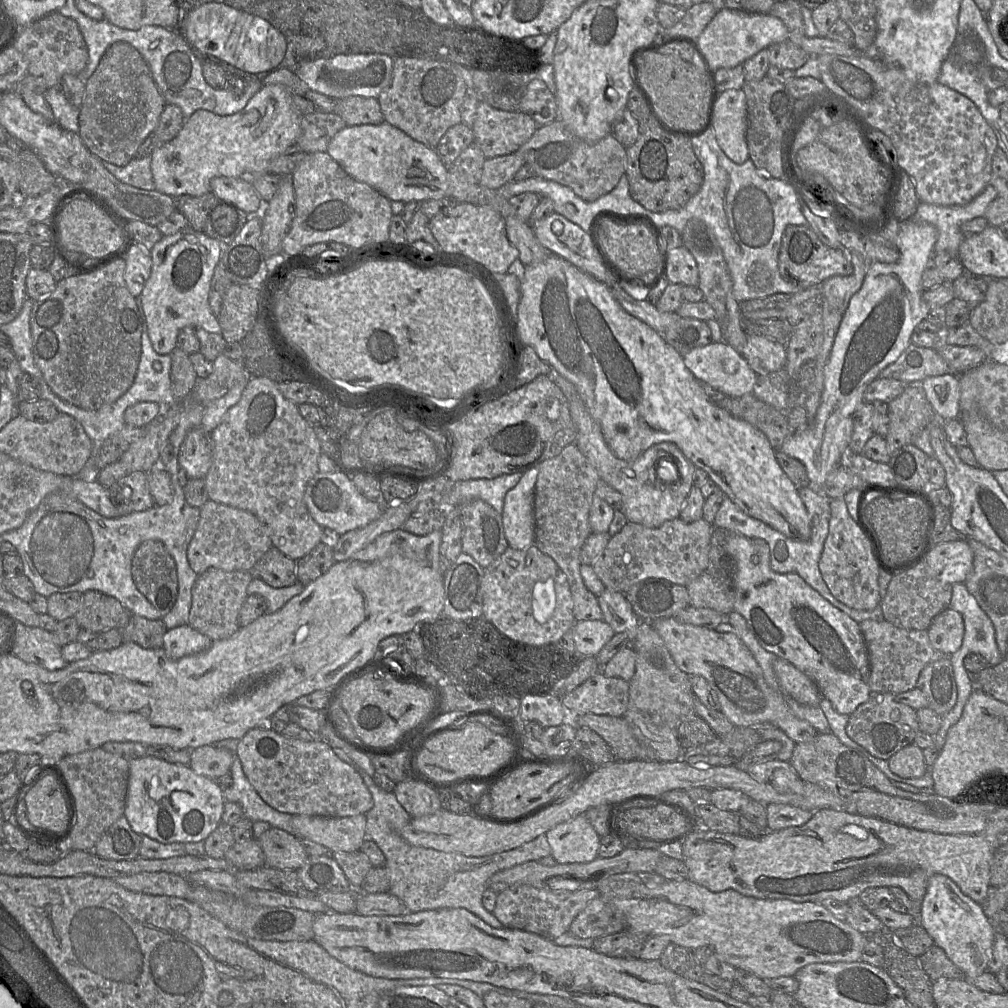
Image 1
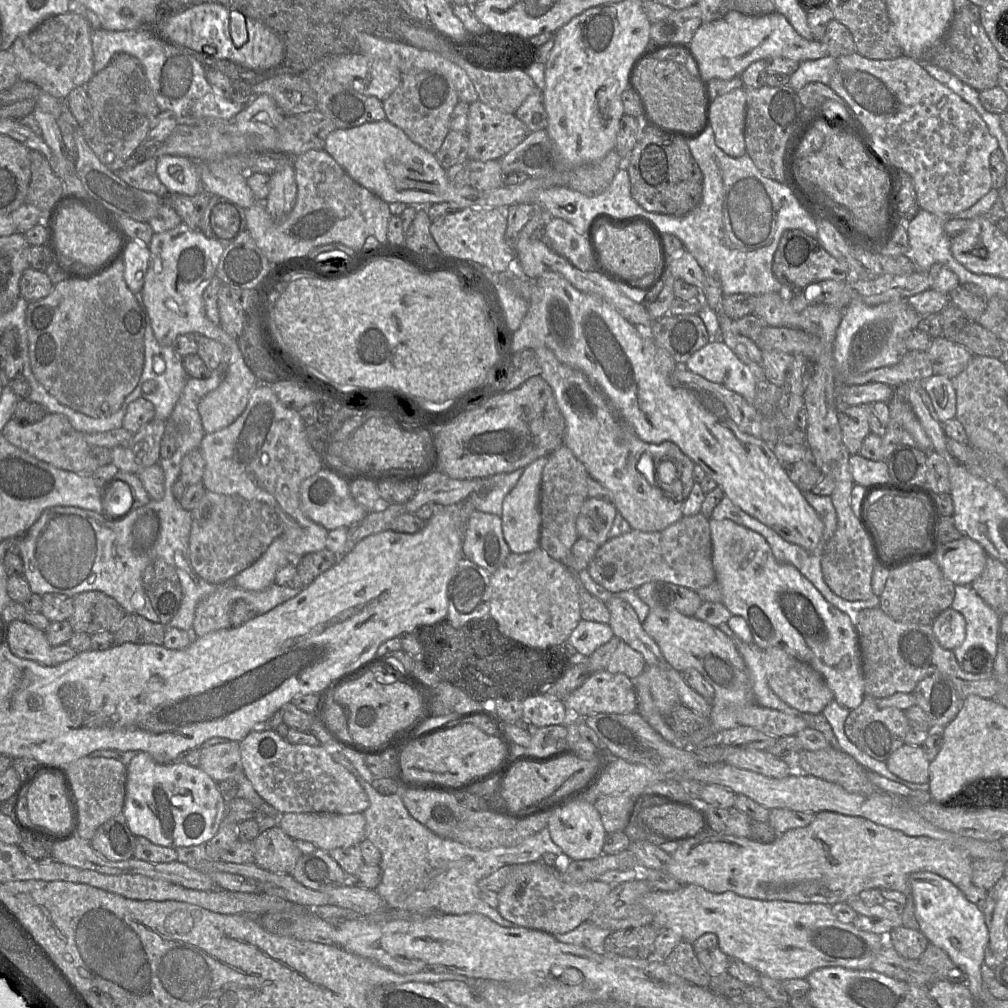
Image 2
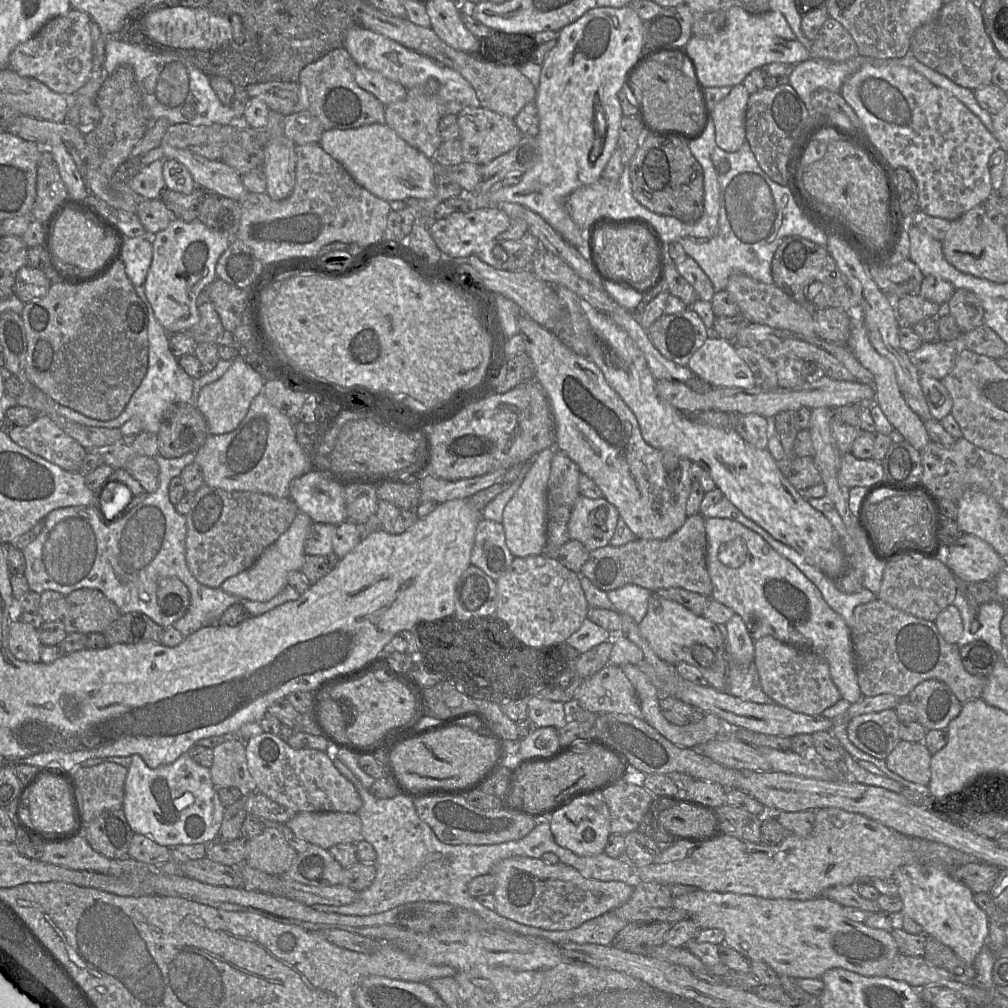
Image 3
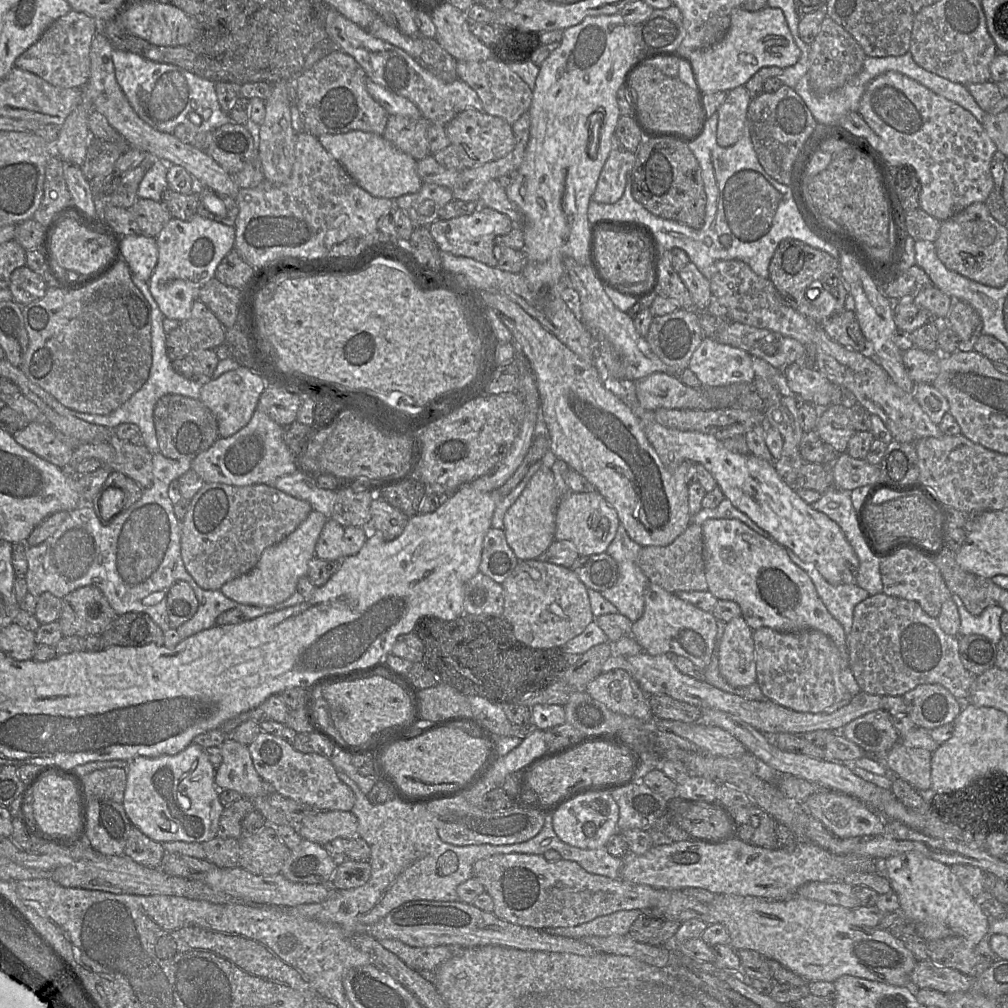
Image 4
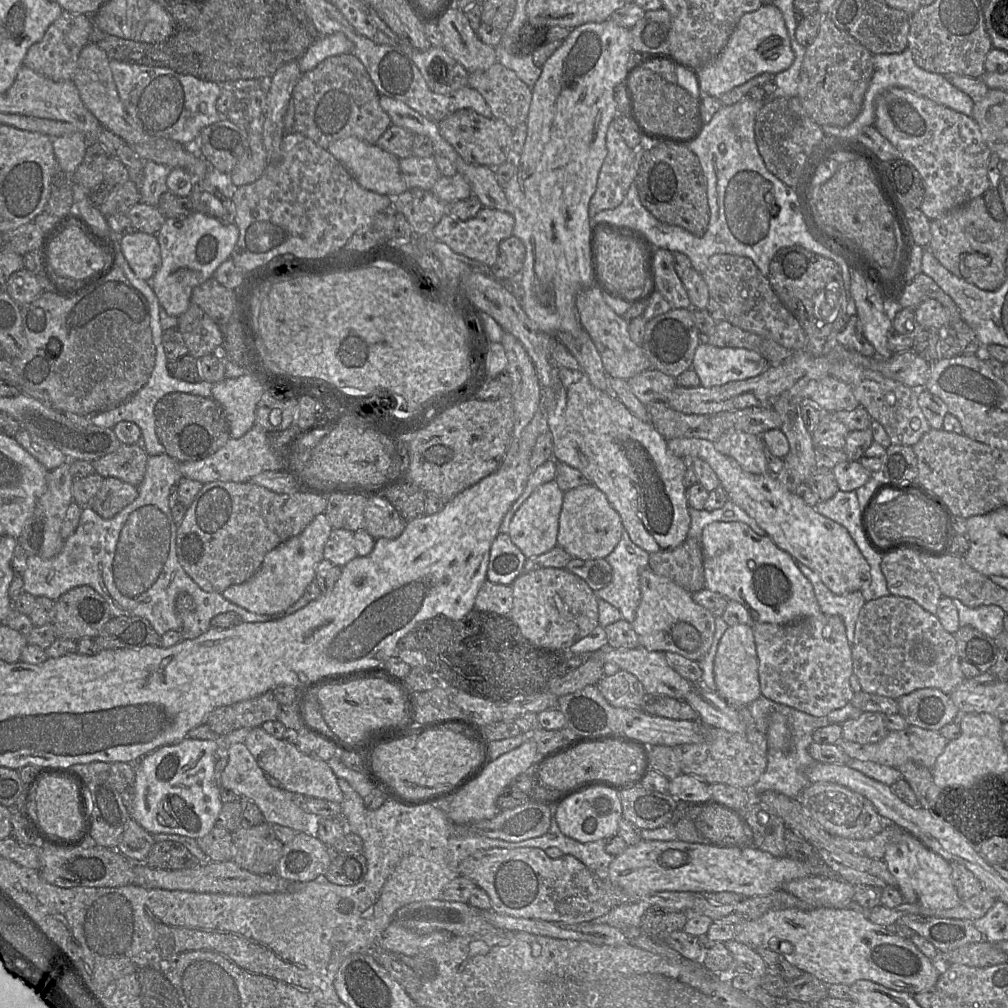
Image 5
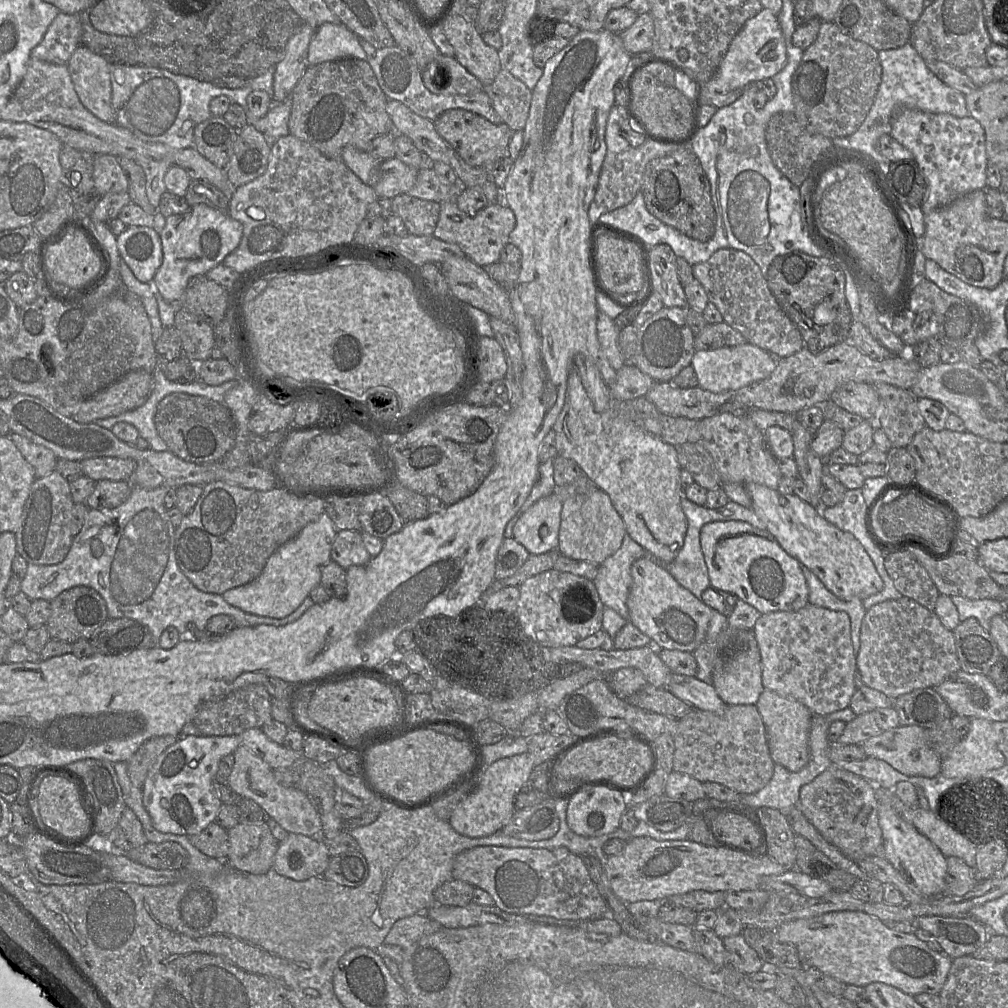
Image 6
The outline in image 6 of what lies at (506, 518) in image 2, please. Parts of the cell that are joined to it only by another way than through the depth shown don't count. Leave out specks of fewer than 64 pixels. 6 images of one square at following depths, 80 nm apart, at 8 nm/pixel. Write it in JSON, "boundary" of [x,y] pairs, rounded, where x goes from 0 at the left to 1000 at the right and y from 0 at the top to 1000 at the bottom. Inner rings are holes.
{"boundary":[[[551,490],[535,495],[512,518],[509,534],[528,551],[553,547],[558,504]]]}

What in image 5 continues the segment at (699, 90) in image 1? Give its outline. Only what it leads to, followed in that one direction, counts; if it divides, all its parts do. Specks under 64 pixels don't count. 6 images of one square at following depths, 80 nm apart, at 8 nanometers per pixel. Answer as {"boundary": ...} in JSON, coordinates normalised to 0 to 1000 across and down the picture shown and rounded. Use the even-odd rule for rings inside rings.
{"boundary":[[[636,66],[624,76],[629,111],[636,124],[656,135],[682,136],[691,126],[691,107],[688,97],[677,86],[659,79],[654,73]]]}

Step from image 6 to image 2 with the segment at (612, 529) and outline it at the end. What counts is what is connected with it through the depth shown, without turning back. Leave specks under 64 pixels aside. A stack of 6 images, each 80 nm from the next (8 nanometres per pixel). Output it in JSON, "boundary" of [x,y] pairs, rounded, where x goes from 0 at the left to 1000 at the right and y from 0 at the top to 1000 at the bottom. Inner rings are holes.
{"boundary":[[[583,494],[571,516],[574,534],[581,534],[593,542],[598,541],[604,535],[604,528],[612,509],[607,499]]]}

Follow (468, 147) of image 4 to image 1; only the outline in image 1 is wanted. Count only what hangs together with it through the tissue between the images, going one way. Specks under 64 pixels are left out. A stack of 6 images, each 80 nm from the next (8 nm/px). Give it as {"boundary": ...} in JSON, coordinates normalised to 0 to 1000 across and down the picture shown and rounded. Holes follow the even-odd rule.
{"boundary":[[[477,100],[468,125],[470,142],[482,158],[512,151],[533,128],[527,115],[515,110],[491,108]]]}

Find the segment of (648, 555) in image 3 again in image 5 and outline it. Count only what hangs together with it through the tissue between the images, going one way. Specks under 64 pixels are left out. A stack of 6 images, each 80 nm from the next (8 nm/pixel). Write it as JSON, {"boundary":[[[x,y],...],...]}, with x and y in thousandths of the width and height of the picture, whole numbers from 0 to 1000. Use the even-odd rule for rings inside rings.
{"boundary":[[[682,534],[673,543],[644,549],[644,563],[688,588],[700,582],[697,546],[693,535]],[[567,554],[561,564],[577,573],[588,586],[601,582],[608,571],[607,563],[600,554],[586,556]]]}

